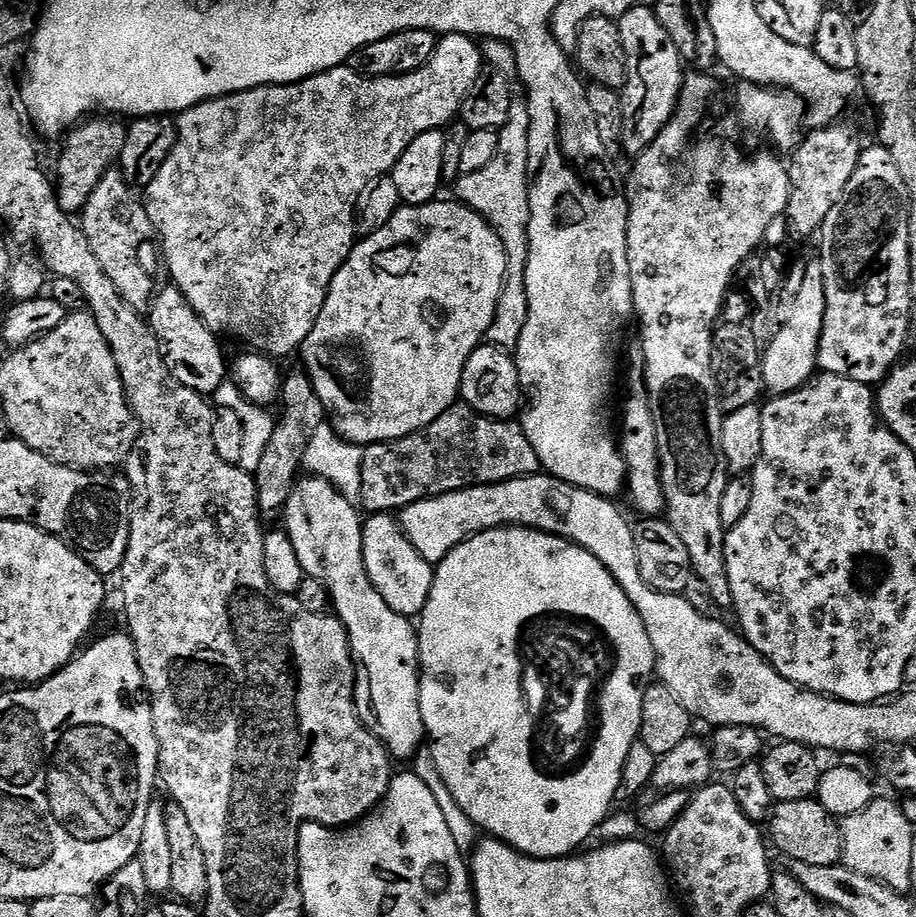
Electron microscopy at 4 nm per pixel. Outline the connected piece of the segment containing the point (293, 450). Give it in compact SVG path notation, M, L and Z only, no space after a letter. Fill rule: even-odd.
M297 370L283 377L279 399L284 400L284 409L281 410L274 430L270 434L270 442L266 442L266 450L262 454L262 462L258 462L258 470L254 474L256 481L256 504L260 508L261 517L279 517L284 507L288 505L288 499L292 489L298 483L298 477L302 472L306 446L310 446L310 438L314 438L314 430L318 430L320 424L325 423L326 413L322 406L322 398L314 390L308 373Z

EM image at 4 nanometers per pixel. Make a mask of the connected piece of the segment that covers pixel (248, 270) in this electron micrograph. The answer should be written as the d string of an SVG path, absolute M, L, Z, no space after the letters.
M444 34L437 39L436 49L430 59L422 67L410 74L402 74L401 76L361 76L355 68L341 66L320 72L317 76L301 80L298 84L267 84L261 88L251 88L245 92L219 96L179 113L176 120L176 145L174 150L170 154L170 158L166 158L166 162L162 162L162 170L158 170L158 178L154 178L154 182L150 182L150 186L146 189L146 207L150 214L150 222L155 235L158 237L158 240L160 236L161 242L164 243L164 260L168 263L169 274L172 275L171 283L180 289L180 293L187 298L190 306L194 306L194 310L208 323L208 327L213 332L217 334L225 332L226 335L233 336L234 339L248 344L244 346L247 346L249 349L266 356L281 358L280 356L288 356L291 352L293 355L300 345L304 343L305 338L310 334L310 330L314 330L314 322L318 322L318 314L322 314L322 306L326 302L326 294L328 293L330 282L334 278L334 274L338 274L338 270L344 265L346 258L352 253L353 246L358 242L358 205L361 203L362 197L375 181L387 177L391 173L393 166L398 162L398 158L402 158L402 154L406 154L406 146L410 146L410 142L414 142L414 138L418 138L418 134L447 129L459 117L460 108L464 105L464 99L470 94L470 90L476 85L485 68L486 61L482 55L481 45L473 37Z

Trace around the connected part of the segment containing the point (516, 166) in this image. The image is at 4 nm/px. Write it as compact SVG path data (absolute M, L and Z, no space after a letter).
M513 103L510 118L506 126L499 128L500 141L498 154L478 174L466 174L455 181L455 199L472 208L502 238L502 246L508 255L508 276L504 279L504 289L496 303L496 317L490 322L487 343L495 348L515 349L522 338L522 330L526 327L528 317L528 299L526 298L526 262L528 261L528 227L530 226L530 202L528 201L528 185L530 173L530 114L527 103Z

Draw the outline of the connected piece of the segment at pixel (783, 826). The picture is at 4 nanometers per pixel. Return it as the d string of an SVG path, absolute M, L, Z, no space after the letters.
M815 798L777 803L766 821L766 832L771 847L776 847L788 860L807 862L809 866L834 866L843 861L844 843L840 820L832 816L830 810L826 810Z

